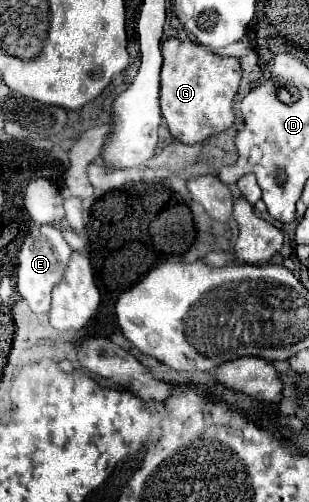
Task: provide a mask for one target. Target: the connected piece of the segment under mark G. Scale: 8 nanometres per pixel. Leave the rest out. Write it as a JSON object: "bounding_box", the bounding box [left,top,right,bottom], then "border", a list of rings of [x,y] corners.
{"bounding_box":[161,39,241,145],"border":[[[165,39],[161,43],[161,113],[171,135],[187,145],[203,143],[207,137],[229,129],[235,121],[233,97],[241,83],[241,61],[197,47],[193,41]]]}

